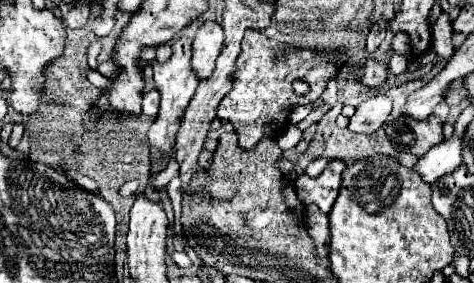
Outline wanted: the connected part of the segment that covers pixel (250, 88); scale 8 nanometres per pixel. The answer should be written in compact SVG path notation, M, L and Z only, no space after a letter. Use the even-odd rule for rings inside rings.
M247 30L241 46L241 54L235 62L233 88L219 104L219 118L229 120L239 134L239 144L251 150L263 136L277 138L287 128L291 108L297 104L309 104L321 96L327 80L343 66L333 54L319 56L311 50L295 50L263 36L259 30ZM303 80L309 84L309 92L297 96L293 82Z

